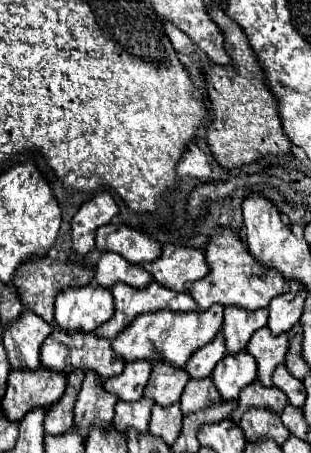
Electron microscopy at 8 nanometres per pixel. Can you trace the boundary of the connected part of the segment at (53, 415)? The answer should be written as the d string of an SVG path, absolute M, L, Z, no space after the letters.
M71 372L71 376L67 376L67 388L65 388L63 398L45 416L45 422L43 422L45 436L61 436L61 434L71 430L71 426L73 426L73 404L77 400L79 390L81 390L83 378L85 378L85 372Z

